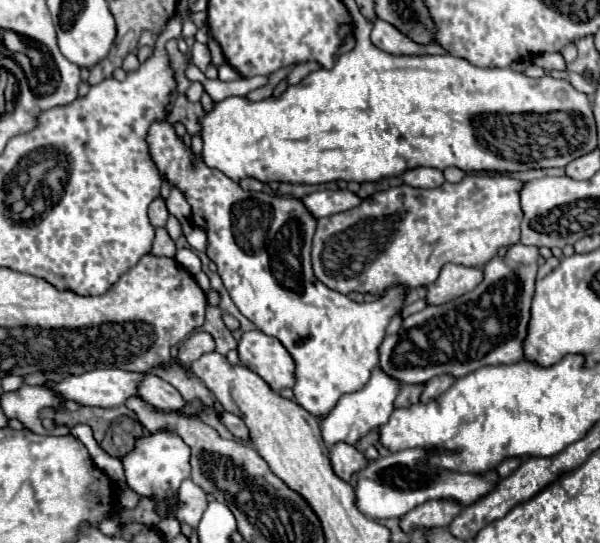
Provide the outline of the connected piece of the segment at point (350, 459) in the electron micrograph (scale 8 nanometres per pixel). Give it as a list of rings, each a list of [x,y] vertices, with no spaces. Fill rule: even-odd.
[[[338,442],[338,444],[330,446],[328,452],[330,452],[330,464],[334,468],[334,474],[338,478],[342,478],[344,482],[350,482],[352,474],[356,474],[358,470],[362,470],[368,464],[364,454],[360,454],[354,446],[350,446],[346,442]]]

